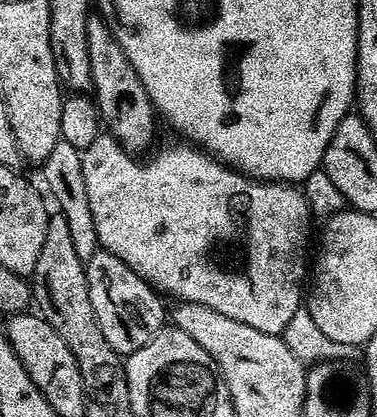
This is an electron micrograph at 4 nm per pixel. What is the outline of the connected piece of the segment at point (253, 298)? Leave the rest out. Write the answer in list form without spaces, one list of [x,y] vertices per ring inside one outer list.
[[[101,134],[90,142],[81,151],[82,173],[86,180],[86,193],[90,202],[90,211],[93,214],[94,227],[97,230],[97,242],[105,252],[114,254],[130,266],[130,270],[138,273],[143,280],[148,281],[153,288],[161,293],[169,292],[177,296],[177,301],[201,303],[211,310],[216,310],[228,318],[237,319],[238,322],[246,322],[246,326],[254,326],[254,330],[262,330],[262,334],[280,336],[286,330],[287,323],[294,317],[294,312],[302,306],[306,296],[306,284],[304,288],[304,259],[308,256],[308,235],[312,232],[312,207],[306,202],[303,191],[292,182],[269,182],[266,180],[254,180],[244,173],[228,167],[222,161],[211,156],[209,152],[196,147],[191,142],[179,142],[180,144],[168,144],[156,160],[149,164],[139,164],[129,149],[123,148],[111,134]]]

